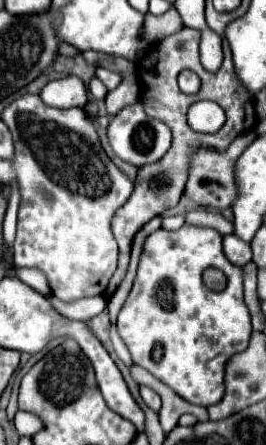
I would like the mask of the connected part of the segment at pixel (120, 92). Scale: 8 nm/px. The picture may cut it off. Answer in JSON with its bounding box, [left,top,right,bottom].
[83,52,141,116]

